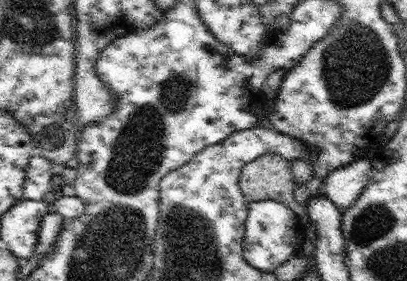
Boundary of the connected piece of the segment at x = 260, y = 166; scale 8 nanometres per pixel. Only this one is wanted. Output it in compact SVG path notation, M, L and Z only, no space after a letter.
M267 152L244 166L238 184L242 194L252 201L275 200L288 205L305 224L309 222L305 208L294 198L297 183L292 163L278 153Z

